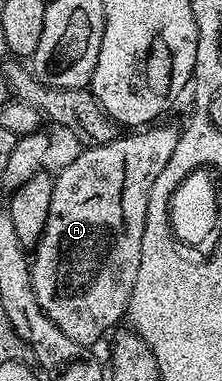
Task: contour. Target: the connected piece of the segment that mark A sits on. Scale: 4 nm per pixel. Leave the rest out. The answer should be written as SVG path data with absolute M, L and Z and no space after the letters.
M150 124L122 133L105 146L90 145L62 168L61 175L58 173L54 177L47 224L32 251L29 275L43 313L81 346L92 347L93 342L118 325L116 322L120 318L126 317L135 276L139 276L149 193L155 184L155 176L167 168L179 133L178 127L161 125Z

